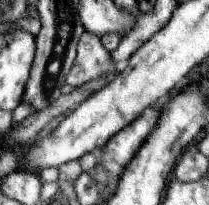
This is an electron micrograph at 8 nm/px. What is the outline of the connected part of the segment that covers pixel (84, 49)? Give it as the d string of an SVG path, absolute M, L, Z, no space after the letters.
M85 30L79 41L78 55L68 74L67 84L76 89L109 73L117 74L109 53L101 45L100 36Z

